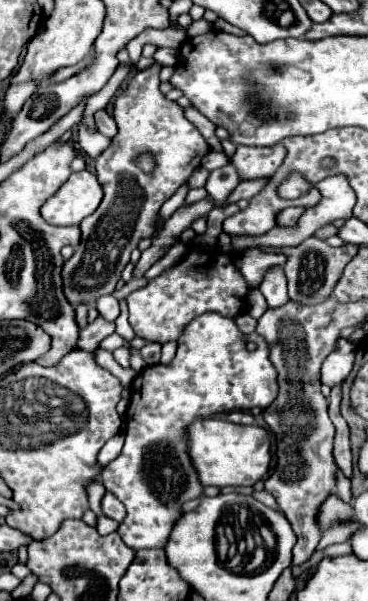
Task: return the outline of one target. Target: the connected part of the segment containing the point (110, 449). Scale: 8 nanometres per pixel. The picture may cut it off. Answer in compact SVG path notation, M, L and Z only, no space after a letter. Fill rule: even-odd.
M122 433L114 435L114 437L100 449L100 453L98 453L98 465L100 465L100 467L106 467L108 463L112 463L112 461L120 455L122 445L124 445L124 435L122 435Z

